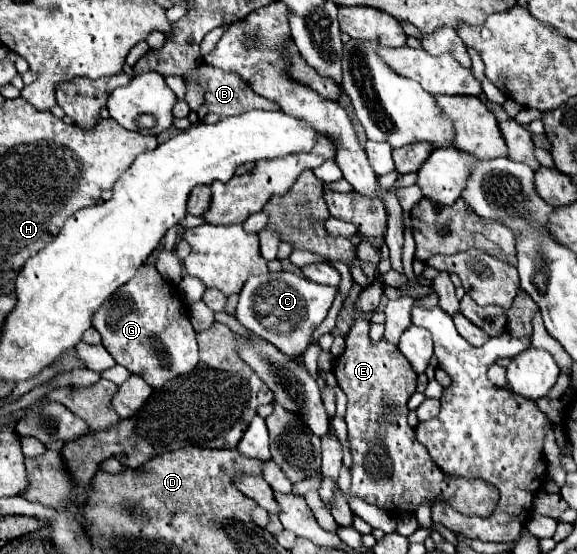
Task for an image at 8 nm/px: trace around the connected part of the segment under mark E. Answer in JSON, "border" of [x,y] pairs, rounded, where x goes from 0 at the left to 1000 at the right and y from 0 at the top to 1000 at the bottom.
{"border":[[[612,576],[598,608],[598,634],[581,652],[581,681],[601,713],[598,760],[605,771],[605,807],[612,821],[608,839],[608,897],[653,912],[678,926],[716,926],[737,901],[757,904],[768,894],[792,922],[806,930],[844,933],[861,912],[861,879],[837,865],[782,861],[754,843],[733,800],[719,792],[716,771],[705,764],[705,724],[719,709],[723,673],[695,641],[688,623],[671,612],[653,619],[640,608],[640,579]]]}

